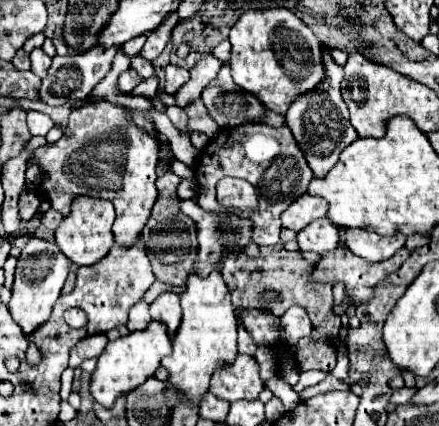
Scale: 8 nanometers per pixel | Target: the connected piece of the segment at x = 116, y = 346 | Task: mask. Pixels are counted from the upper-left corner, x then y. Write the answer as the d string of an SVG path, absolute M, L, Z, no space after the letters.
M155 320L149 322L149 328L141 332L129 332L123 338L117 338L115 342L109 342L105 346L105 352L97 360L97 368L91 378L91 394L93 398L103 404L105 408L111 408L115 398L137 388L147 378L155 374L159 368L159 362L163 356L171 352L171 340L169 332L165 332L165 324L157 324Z

